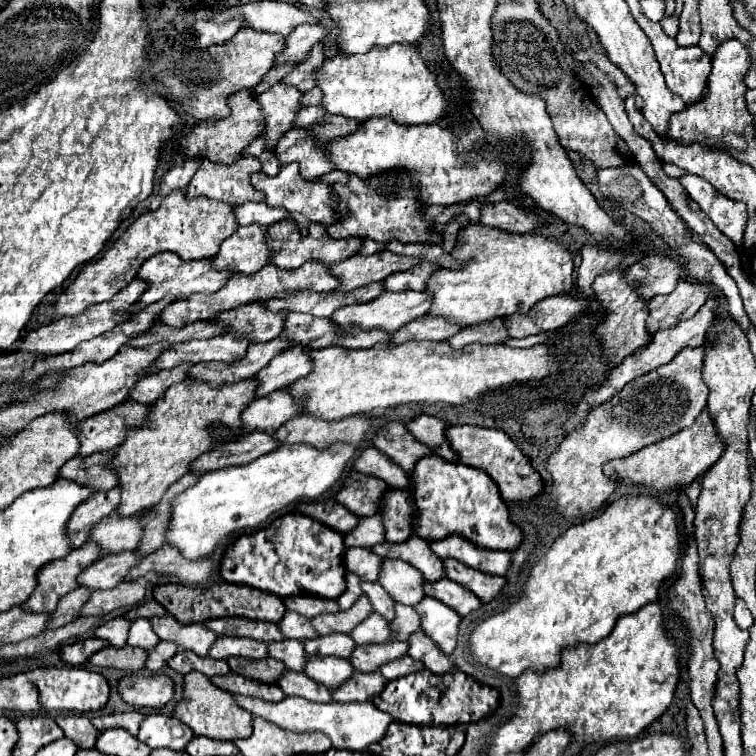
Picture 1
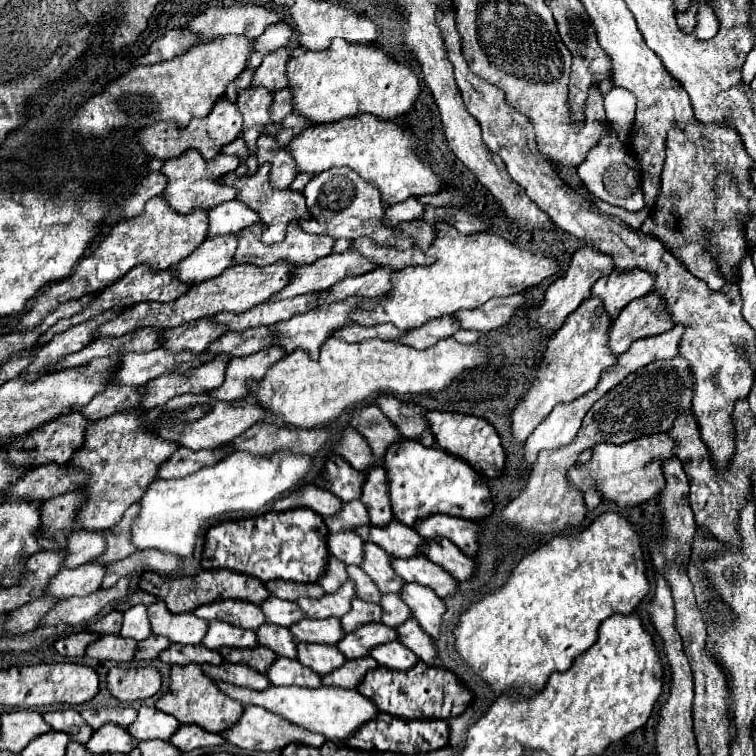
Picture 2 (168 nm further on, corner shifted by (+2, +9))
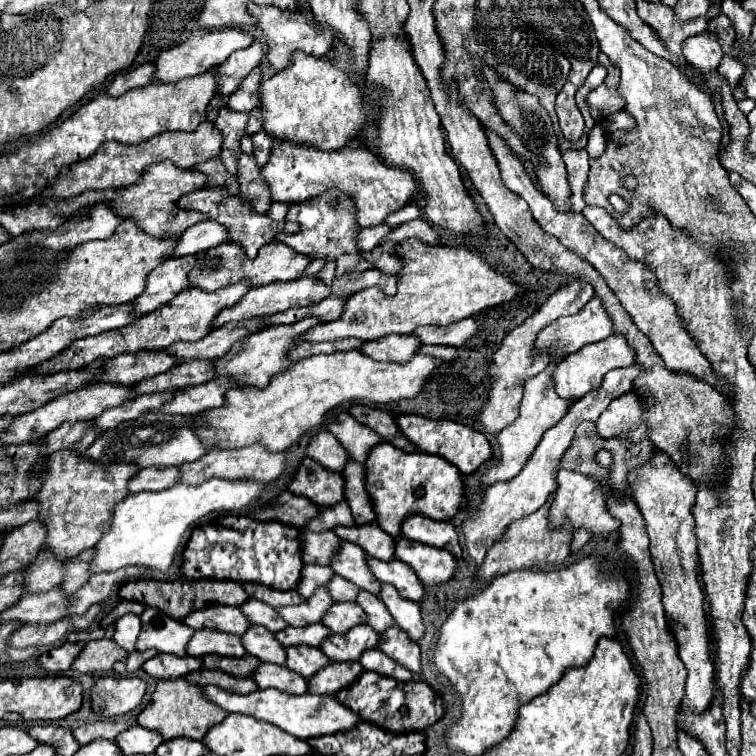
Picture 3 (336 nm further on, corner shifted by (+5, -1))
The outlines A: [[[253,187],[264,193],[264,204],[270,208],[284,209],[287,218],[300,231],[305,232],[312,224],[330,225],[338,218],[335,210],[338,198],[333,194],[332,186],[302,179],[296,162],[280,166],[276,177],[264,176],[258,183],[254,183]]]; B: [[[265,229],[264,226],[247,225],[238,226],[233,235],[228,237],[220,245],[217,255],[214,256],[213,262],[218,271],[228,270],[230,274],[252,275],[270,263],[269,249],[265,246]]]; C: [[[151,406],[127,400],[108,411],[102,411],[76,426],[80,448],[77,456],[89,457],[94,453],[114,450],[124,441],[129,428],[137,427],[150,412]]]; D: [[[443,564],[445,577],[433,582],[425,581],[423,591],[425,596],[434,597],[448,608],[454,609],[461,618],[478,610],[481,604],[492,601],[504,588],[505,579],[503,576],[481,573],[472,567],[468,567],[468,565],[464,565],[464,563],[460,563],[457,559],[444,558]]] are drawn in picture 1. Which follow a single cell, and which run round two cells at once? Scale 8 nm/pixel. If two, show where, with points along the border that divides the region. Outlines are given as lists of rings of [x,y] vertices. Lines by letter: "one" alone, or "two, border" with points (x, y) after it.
A: one
B: one
C: one
D: two, border (445, 576), (471, 590), (481, 603)

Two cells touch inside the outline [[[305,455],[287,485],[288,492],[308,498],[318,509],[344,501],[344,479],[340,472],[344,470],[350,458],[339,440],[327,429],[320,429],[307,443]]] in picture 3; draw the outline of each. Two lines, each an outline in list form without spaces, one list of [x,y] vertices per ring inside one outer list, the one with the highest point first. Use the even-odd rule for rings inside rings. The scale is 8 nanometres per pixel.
[[[327,429],[318,430],[310,438],[305,448],[305,455],[333,472],[342,472],[350,459],[339,440]]]
[[[309,457],[301,459],[287,490],[308,498],[318,509],[344,501],[344,479],[340,472],[327,470]]]

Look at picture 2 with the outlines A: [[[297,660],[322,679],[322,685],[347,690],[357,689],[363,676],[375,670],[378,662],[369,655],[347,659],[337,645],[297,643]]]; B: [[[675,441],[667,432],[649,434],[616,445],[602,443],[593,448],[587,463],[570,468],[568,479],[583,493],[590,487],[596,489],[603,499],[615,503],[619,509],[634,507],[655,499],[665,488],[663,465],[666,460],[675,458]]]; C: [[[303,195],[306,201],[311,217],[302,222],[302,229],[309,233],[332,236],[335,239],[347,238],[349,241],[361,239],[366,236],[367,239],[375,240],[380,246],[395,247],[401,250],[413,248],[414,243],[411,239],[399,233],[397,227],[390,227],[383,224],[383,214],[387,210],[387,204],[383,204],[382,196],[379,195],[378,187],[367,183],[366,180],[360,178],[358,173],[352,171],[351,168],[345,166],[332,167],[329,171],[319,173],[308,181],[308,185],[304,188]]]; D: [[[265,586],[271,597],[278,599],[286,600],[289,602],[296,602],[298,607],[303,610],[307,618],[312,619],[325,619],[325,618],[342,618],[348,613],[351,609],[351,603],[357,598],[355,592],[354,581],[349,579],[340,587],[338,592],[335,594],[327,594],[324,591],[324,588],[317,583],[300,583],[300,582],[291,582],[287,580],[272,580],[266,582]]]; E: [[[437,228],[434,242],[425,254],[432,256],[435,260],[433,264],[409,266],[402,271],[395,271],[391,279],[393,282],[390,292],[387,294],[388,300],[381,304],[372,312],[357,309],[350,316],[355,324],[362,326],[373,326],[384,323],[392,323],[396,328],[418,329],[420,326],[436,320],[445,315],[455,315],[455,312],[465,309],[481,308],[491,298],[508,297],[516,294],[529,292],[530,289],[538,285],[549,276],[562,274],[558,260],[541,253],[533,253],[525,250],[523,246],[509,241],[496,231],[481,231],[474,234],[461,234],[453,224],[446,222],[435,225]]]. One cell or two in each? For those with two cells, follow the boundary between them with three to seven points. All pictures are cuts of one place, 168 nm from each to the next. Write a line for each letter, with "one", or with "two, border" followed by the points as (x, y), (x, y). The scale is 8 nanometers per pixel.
A: two, border (347, 659), (332, 671), (321, 676)
B: one
C: one
D: two, border (326, 594), (317, 598), (300, 597), (295, 601)
E: one

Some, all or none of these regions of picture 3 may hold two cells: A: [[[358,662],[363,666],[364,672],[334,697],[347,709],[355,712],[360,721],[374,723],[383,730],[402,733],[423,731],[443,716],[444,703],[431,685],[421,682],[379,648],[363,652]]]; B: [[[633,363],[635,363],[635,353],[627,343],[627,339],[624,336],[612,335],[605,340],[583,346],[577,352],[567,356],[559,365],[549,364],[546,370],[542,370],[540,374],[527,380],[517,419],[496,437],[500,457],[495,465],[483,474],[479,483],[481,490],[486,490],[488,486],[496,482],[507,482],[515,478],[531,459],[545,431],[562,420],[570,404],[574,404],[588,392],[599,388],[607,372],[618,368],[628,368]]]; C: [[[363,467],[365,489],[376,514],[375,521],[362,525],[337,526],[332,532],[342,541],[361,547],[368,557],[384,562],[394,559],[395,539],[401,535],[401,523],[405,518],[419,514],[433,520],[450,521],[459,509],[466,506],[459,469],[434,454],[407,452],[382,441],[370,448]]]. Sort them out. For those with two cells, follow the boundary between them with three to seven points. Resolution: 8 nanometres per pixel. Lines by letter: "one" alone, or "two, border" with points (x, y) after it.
A: two, border (364, 671), (376, 671), (393, 677), (398, 681), (408, 681), (411, 678), (415, 678)
B: two, border (556, 365), (551, 376), (554, 389), (570, 403)
C: two, border (376, 520), (376, 523), (394, 539)

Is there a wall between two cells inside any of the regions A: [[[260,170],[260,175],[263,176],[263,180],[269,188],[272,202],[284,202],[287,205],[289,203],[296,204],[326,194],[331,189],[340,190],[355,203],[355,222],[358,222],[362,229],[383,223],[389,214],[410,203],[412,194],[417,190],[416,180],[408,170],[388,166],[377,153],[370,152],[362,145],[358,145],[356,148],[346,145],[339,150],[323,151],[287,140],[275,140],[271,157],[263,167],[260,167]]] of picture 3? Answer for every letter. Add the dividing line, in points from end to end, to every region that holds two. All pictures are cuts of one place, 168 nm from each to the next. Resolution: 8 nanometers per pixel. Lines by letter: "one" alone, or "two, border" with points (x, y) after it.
A: one

